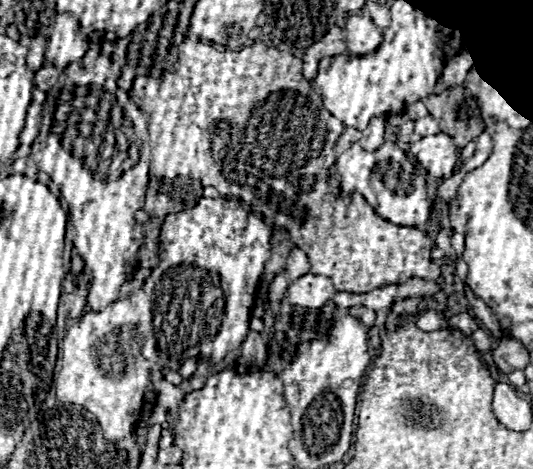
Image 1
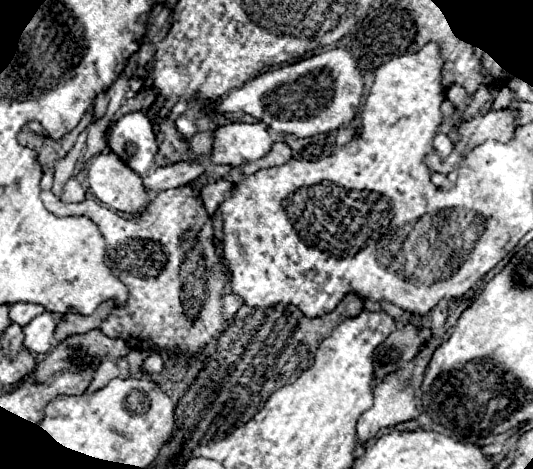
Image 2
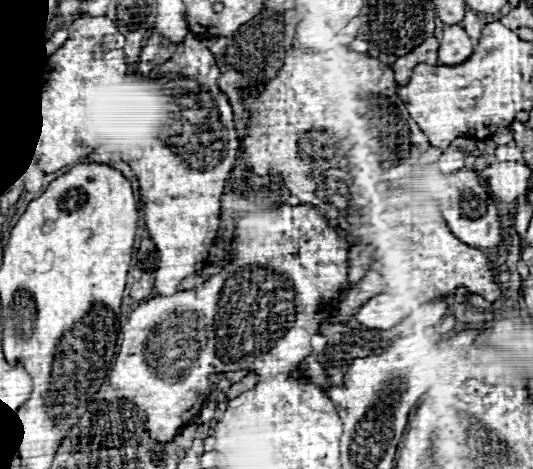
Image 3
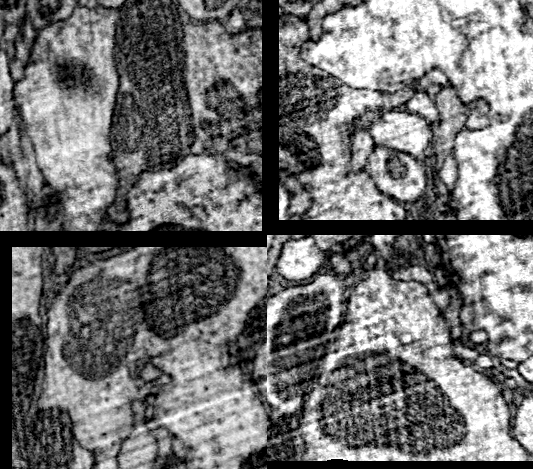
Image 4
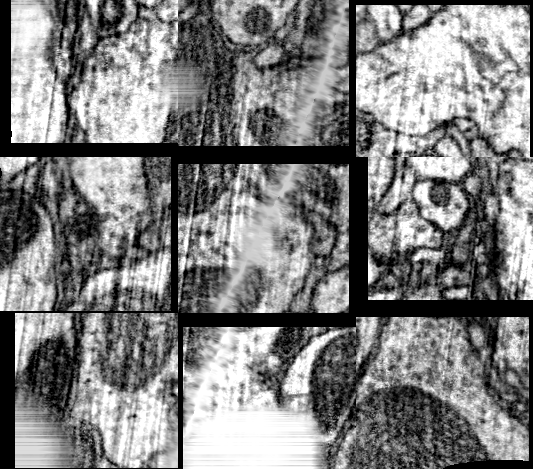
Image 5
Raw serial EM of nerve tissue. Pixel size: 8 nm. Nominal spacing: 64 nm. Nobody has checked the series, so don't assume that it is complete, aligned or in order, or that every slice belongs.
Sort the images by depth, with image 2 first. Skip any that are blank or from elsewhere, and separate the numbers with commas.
2, 5, 4, 3, 1

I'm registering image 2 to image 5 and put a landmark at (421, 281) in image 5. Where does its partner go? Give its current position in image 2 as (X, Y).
(198, 95)

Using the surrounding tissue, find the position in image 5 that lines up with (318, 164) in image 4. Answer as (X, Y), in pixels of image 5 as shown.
(342, 207)

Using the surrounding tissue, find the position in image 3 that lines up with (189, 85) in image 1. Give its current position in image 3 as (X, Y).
(284, 91)

